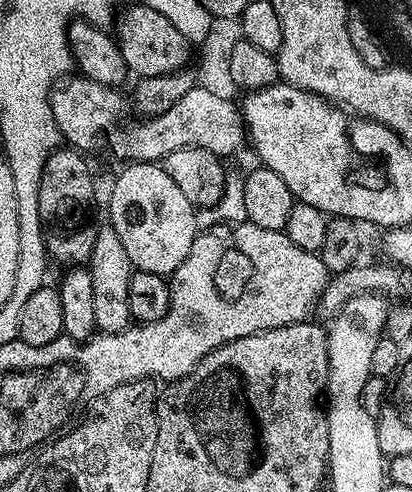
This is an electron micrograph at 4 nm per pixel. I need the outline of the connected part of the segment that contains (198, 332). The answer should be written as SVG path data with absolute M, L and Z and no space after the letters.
M250 222L217 224L196 235L189 254L185 254L185 262L181 262L181 266L171 273L171 305L165 318L152 324L126 328L124 332L92 335L90 340L83 342L83 376L75 376L75 372L71 372L71 380L67 376L45 378L43 386L51 388L51 384L57 384L55 388L61 388L65 382L91 384L91 388L95 388L95 380L91 380L91 376L99 376L99 380L103 380L103 388L109 390L122 384L146 381L146 376L160 376L163 382L180 380L222 344L249 334L304 323L314 313L319 295L327 288L328 279L329 273L322 258L309 250L301 250L301 246L293 246L286 231L265 230Z

